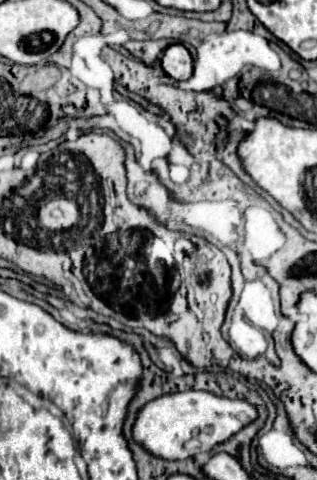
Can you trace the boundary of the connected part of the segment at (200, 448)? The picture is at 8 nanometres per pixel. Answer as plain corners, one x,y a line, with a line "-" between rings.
182,391
182,393
166,393
152,401
148,401
136,415
136,423
132,425
132,439
140,443
150,455
160,459
186,459
196,457
200,453
208,453
214,445
226,441
230,435
238,433
244,425
256,419
256,409
240,399
218,397
208,391

